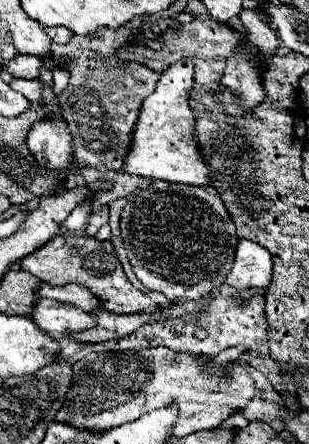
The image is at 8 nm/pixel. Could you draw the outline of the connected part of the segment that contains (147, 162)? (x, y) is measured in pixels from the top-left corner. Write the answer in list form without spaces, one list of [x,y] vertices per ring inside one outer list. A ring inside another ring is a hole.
[[[178,61],[168,67],[154,93],[144,99],[140,107],[140,117],[132,129],[130,149],[124,159],[124,171],[130,175],[140,175],[148,179],[162,179],[186,185],[206,187],[208,179],[208,165],[202,161],[196,149],[196,135],[194,135],[194,115],[188,105],[188,91],[194,79],[194,67],[190,61]]]

